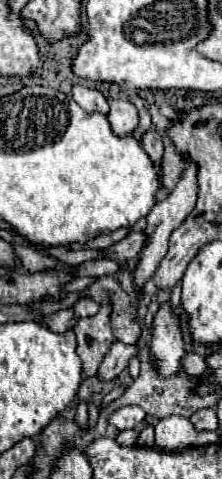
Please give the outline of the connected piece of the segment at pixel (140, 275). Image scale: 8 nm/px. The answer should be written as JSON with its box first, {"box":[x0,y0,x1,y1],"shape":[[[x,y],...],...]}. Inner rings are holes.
{"box":[133,161,197,295],"shape":[[[193,161],[187,163],[185,167],[185,173],[181,177],[181,181],[177,183],[177,187],[167,195],[167,199],[159,201],[147,215],[147,227],[145,227],[145,235],[147,235],[147,243],[143,247],[143,251],[139,253],[139,261],[135,265],[135,273],[133,273],[133,285],[137,289],[137,293],[141,295],[143,293],[143,287],[145,283],[153,277],[153,273],[157,271],[161,259],[165,257],[167,253],[167,241],[169,241],[169,235],[173,229],[177,229],[183,219],[193,211],[195,207],[195,201],[197,201],[197,165]]]}

